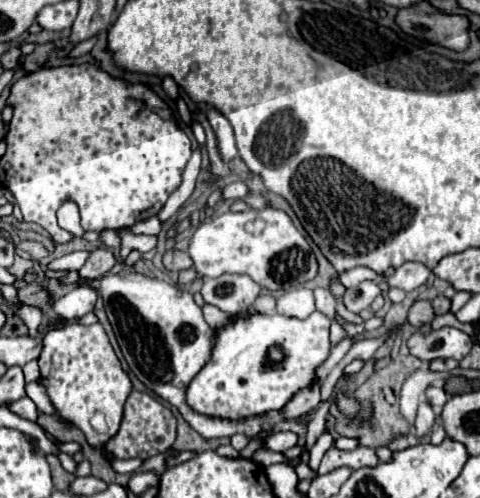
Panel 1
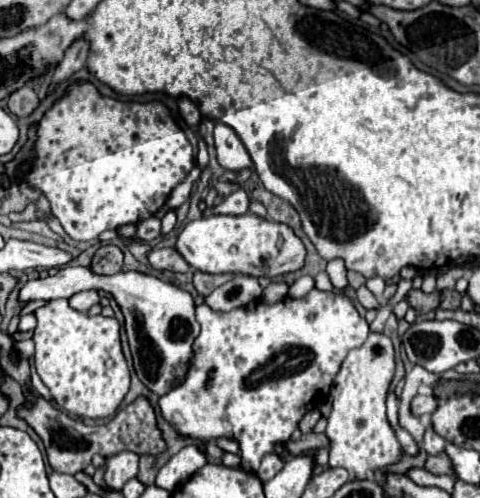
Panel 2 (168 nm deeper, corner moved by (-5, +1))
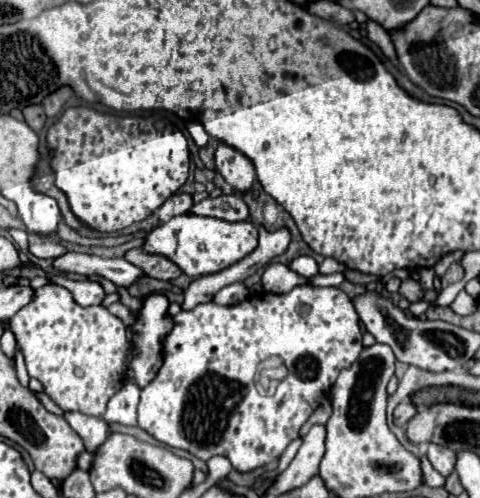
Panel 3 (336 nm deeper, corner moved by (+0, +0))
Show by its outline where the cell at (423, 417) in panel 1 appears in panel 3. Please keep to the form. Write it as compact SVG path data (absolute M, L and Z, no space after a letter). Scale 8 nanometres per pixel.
M429 444L429 454L427 454L431 466L441 474L441 476L451 476L455 472L455 460L457 454L451 448L445 446L437 446L437 444Z

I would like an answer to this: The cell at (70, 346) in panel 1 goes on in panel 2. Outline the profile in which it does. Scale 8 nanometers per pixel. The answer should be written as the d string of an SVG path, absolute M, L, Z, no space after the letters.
M66 299L50 301L46 307L36 311L36 319L38 325L32 337L36 343L36 371L44 385L50 389L50 395L54 397L58 407L76 417L112 417L130 389L130 373L120 345L120 323L114 317L88 317L86 313L78 313L68 305Z

